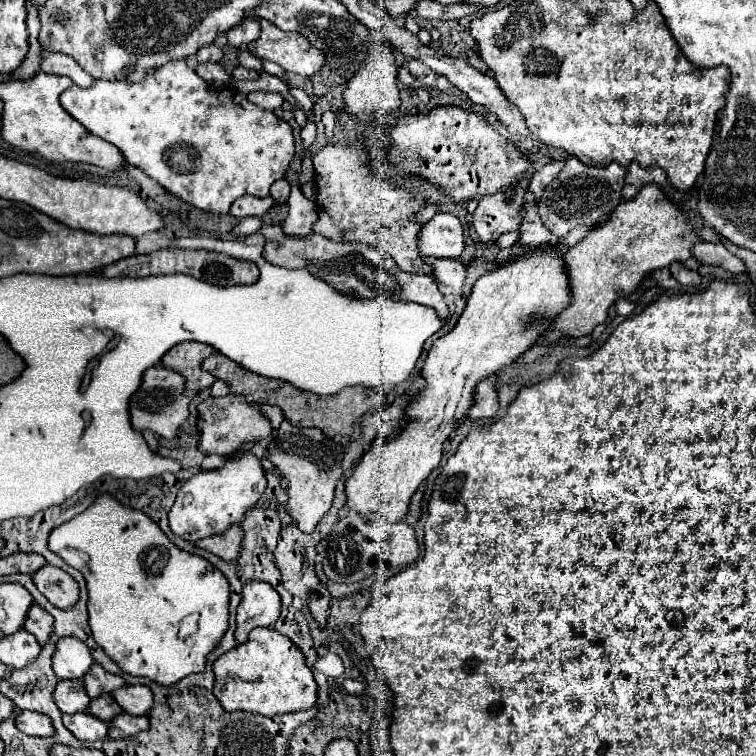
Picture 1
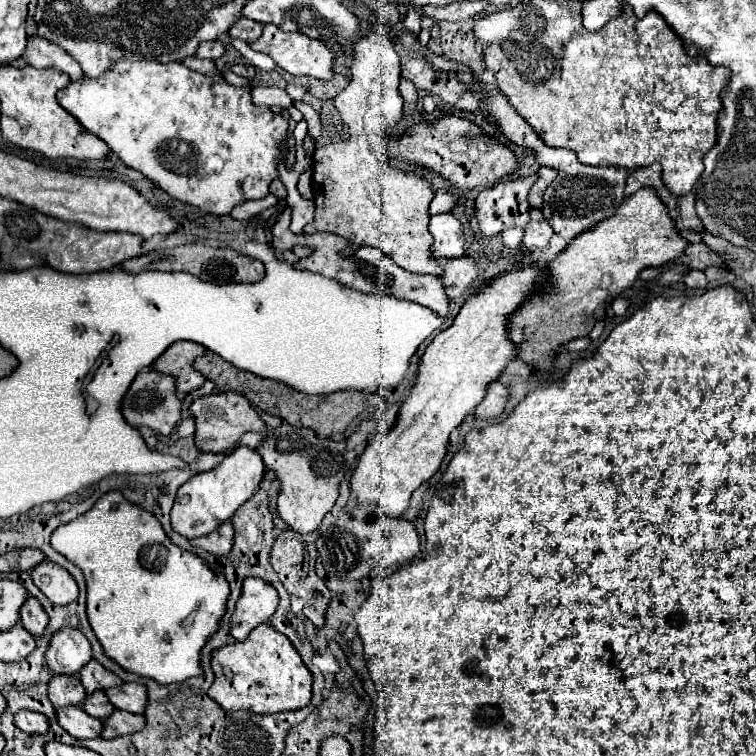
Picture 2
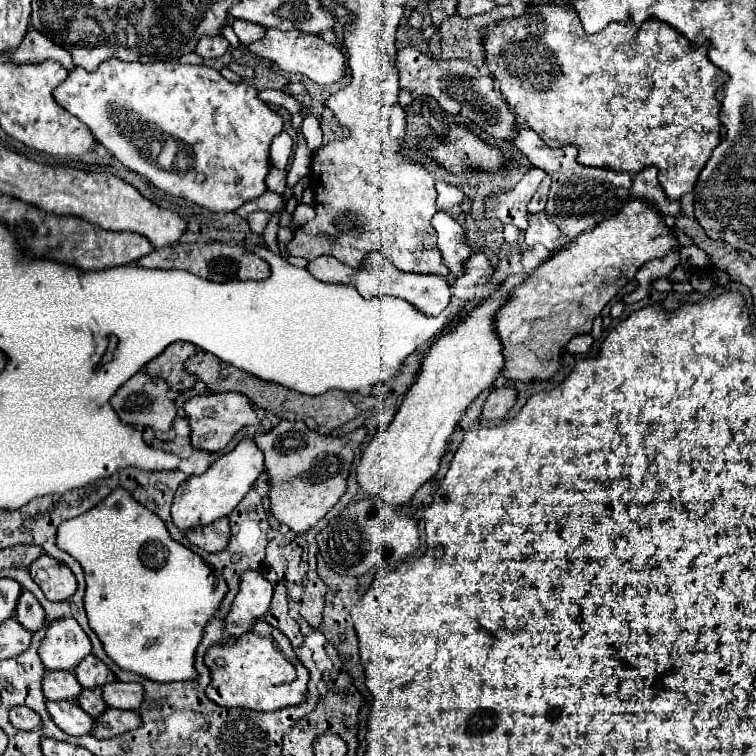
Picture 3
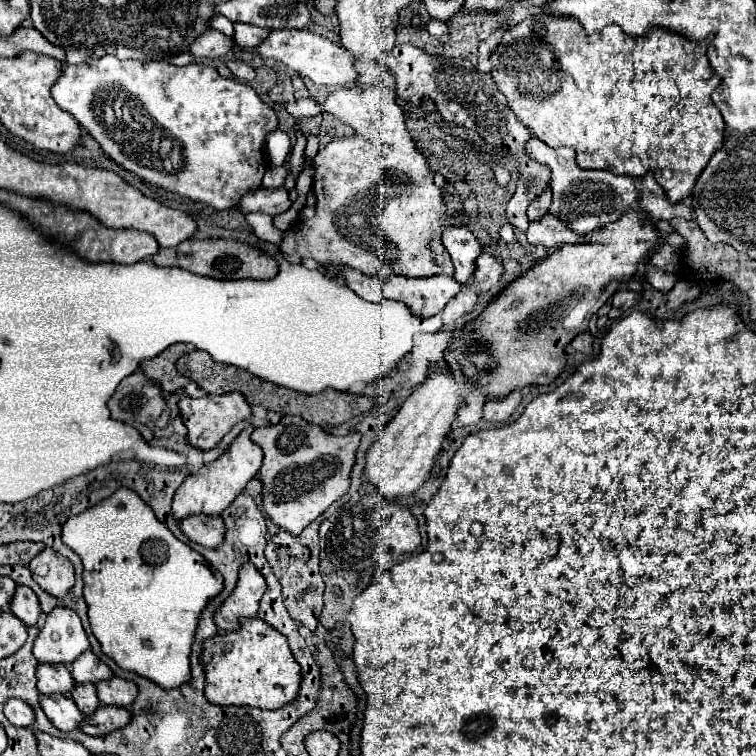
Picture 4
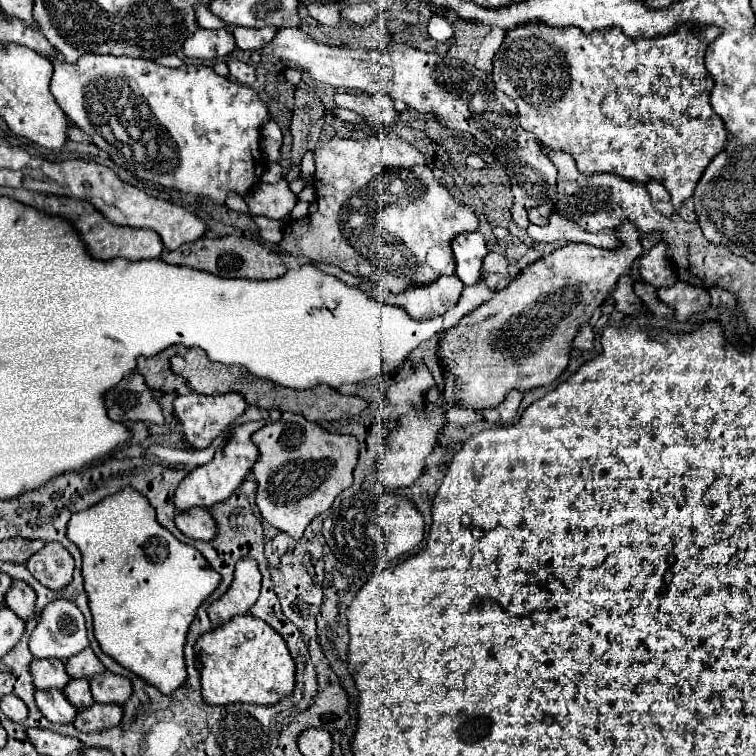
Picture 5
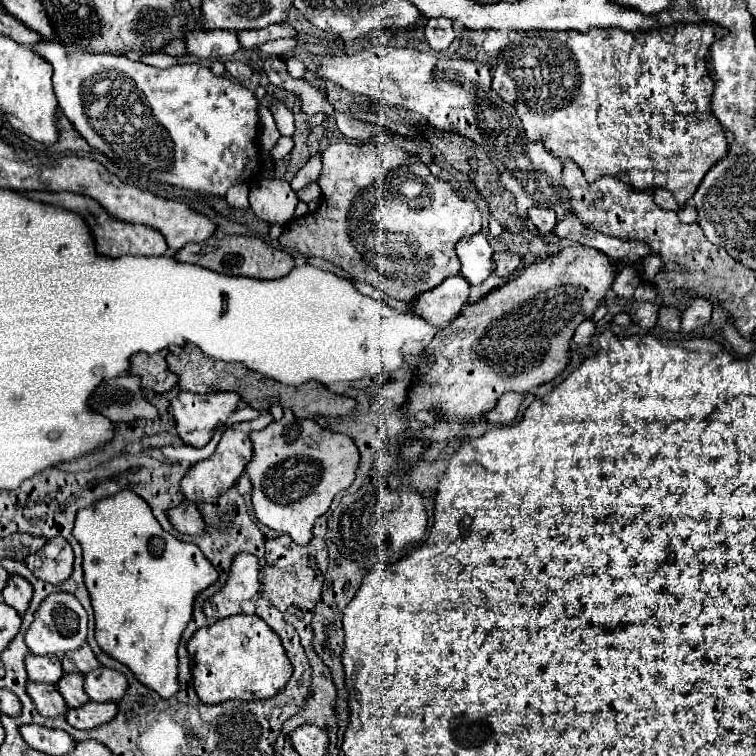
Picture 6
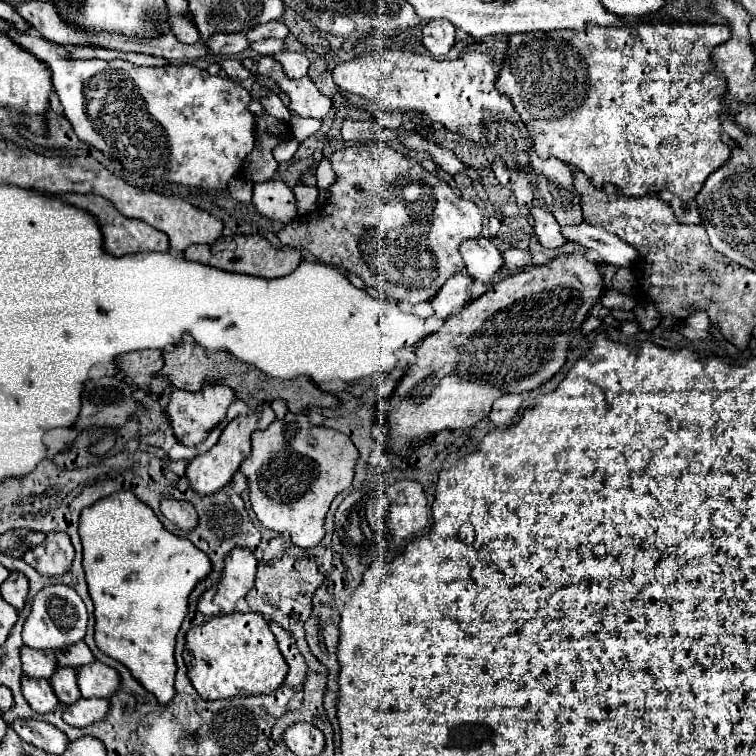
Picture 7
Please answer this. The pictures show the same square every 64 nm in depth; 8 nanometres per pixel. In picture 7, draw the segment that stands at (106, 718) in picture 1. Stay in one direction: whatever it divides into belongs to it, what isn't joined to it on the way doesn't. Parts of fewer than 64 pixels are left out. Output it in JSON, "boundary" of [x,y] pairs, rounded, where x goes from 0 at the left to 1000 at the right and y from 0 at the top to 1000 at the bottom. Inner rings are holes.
{"boundary":[[[77,881],[74,892],[66,894],[66,905],[69,905],[69,913],[77,921],[77,926],[87,934],[93,934],[95,929],[101,929],[106,923],[106,913],[101,905],[101,886]]]}

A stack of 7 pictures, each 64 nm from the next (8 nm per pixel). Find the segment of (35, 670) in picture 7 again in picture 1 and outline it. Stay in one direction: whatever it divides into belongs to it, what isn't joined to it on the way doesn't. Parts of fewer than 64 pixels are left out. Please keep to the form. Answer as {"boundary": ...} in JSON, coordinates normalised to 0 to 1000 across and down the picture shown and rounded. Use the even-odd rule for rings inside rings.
{"boundary":[[[79,899],[71,910],[71,929],[79,942],[114,942],[119,921],[108,907],[108,899]]]}

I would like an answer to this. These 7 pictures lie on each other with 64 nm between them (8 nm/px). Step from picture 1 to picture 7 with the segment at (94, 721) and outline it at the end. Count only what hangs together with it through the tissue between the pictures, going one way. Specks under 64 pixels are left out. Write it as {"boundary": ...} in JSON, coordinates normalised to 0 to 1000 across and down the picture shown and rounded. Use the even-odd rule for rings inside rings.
{"boundary":[[[32,892],[26,905],[29,905],[29,921],[42,934],[42,939],[58,944],[63,939],[71,939],[79,931],[63,899],[58,899],[58,897],[40,897],[40,894]]]}

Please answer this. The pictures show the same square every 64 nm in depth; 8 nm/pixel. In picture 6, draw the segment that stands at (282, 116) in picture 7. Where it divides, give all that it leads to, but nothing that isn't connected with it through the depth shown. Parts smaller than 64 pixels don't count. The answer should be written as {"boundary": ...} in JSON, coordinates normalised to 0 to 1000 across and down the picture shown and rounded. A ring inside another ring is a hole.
{"boundary":[[[373,134],[357,140],[366,169],[373,180],[386,180],[390,173],[389,152]]]}

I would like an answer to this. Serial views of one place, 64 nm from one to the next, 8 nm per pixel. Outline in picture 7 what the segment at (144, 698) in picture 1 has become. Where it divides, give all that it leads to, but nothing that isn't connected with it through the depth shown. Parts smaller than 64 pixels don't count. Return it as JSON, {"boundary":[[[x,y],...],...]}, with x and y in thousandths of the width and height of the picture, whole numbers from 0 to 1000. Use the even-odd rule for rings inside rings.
{"boundary":[[[122,876],[101,886],[103,910],[111,923],[143,923],[156,910],[156,889],[135,876]]]}

